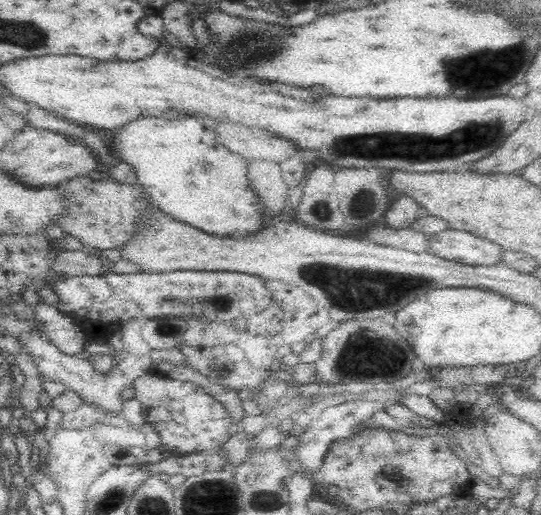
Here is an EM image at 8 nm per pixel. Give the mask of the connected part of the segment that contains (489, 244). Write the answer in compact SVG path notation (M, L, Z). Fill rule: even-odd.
M458 229L430 236L430 253L464 265L494 265L501 261L503 251L492 241Z

